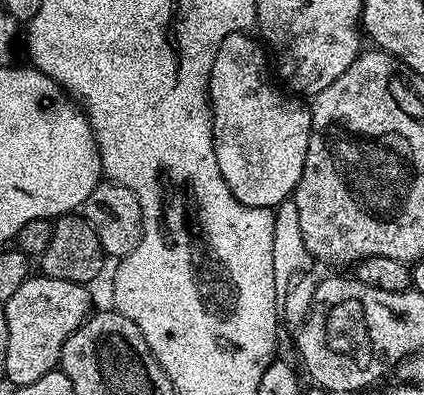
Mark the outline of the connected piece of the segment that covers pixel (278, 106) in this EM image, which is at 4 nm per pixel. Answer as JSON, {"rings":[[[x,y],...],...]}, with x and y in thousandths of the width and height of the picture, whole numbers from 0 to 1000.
{"rings":[[[575,81],[535,86],[507,137],[507,157],[498,157],[502,377],[545,491],[573,522],[651,529],[653,516],[689,499],[715,441],[724,359],[733,349],[733,281],[708,263],[708,251],[653,233],[627,124],[592,94]]]}

